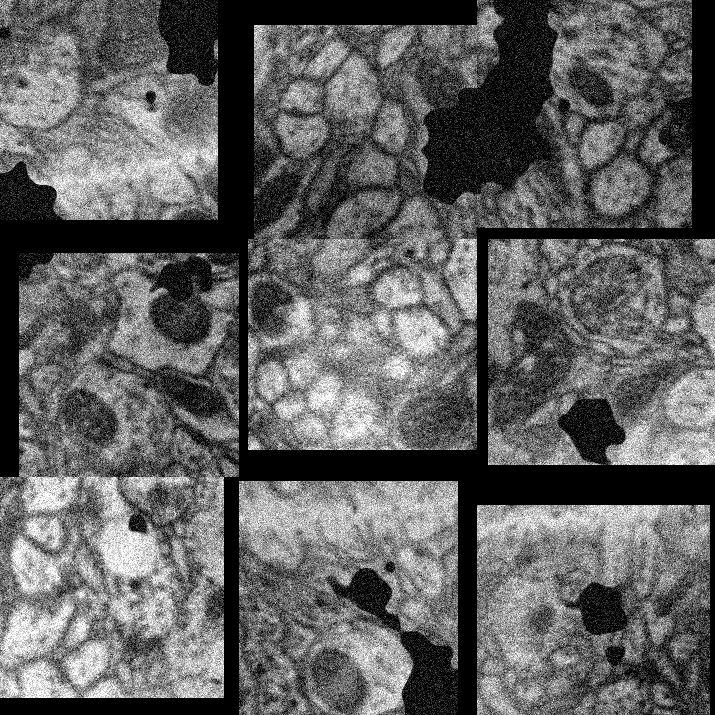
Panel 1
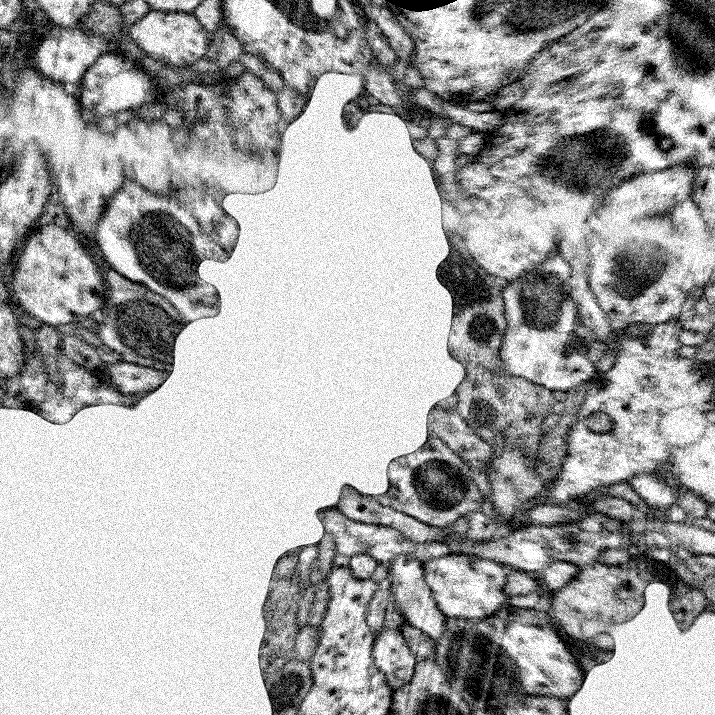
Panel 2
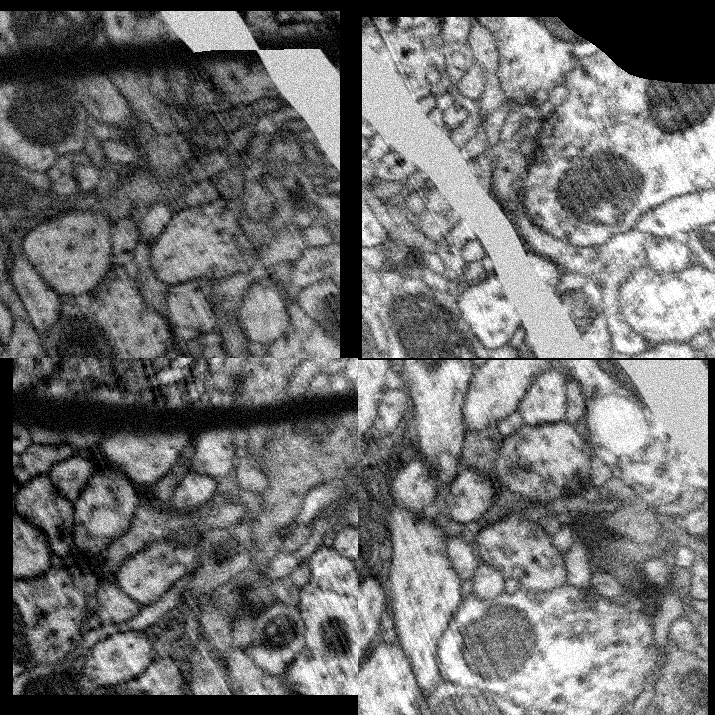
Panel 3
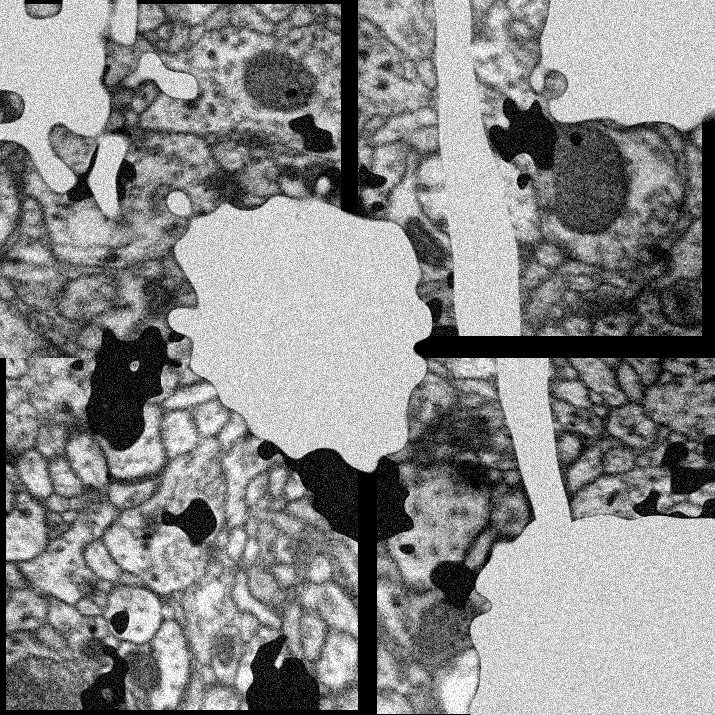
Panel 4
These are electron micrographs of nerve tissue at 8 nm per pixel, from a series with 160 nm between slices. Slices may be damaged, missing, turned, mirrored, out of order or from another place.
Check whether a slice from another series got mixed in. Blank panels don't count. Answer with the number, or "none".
none

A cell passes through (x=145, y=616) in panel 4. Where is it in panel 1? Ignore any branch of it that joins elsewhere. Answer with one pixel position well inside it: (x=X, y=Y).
(x=358, y=215)

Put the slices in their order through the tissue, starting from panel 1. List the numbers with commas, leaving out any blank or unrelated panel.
1, 3, 2, 4

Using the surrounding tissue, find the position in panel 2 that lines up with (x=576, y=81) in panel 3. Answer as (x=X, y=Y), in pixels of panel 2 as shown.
(x=560, y=65)

